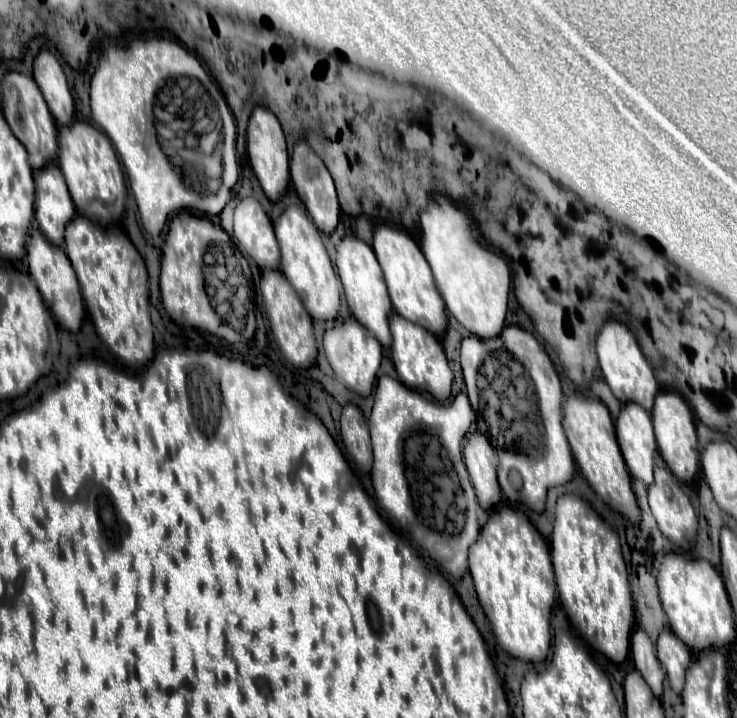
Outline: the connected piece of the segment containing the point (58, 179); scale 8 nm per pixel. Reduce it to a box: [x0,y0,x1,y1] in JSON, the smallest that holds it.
[35,162,75,246]

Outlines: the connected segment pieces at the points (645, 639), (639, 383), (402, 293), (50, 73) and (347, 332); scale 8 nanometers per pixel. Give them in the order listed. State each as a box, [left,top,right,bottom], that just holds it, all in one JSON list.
[[631,628,665,696],[597,320,659,412],[373,224,447,336],[33,48,73,124],[323,316,383,396]]

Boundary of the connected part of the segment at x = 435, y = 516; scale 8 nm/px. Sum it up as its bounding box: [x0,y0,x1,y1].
[369,376,477,578]

